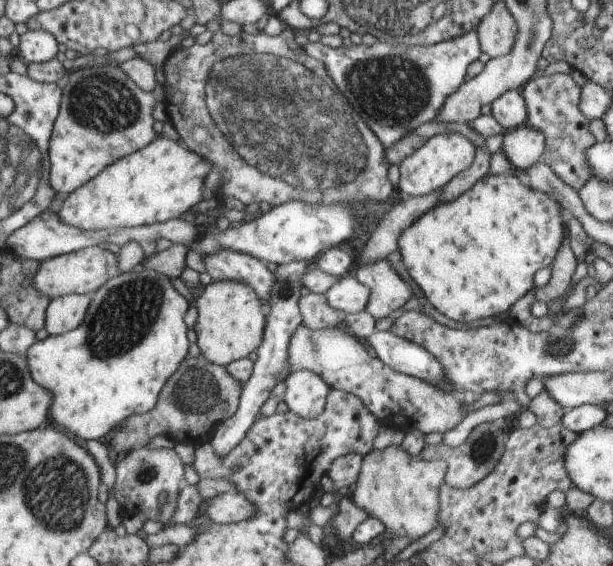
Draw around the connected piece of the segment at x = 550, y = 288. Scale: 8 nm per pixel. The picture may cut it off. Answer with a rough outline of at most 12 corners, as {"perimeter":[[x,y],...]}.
{"perimeter":[[565,237],[550,267],[551,279],[537,288],[536,299],[561,297],[571,283],[578,259]]}

